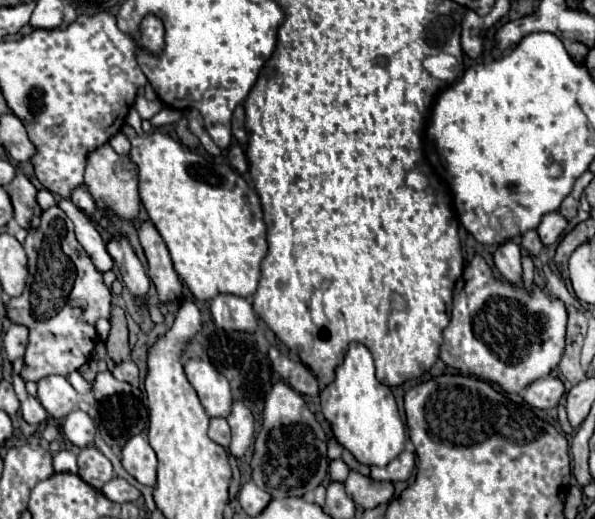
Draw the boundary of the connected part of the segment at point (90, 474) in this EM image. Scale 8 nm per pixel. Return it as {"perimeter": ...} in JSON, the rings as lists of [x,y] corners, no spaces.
{"perimeter":[[[95,447],[81,449],[81,453],[77,455],[77,465],[77,475],[95,489],[101,489],[109,479],[113,479],[113,467],[109,459]]]}

